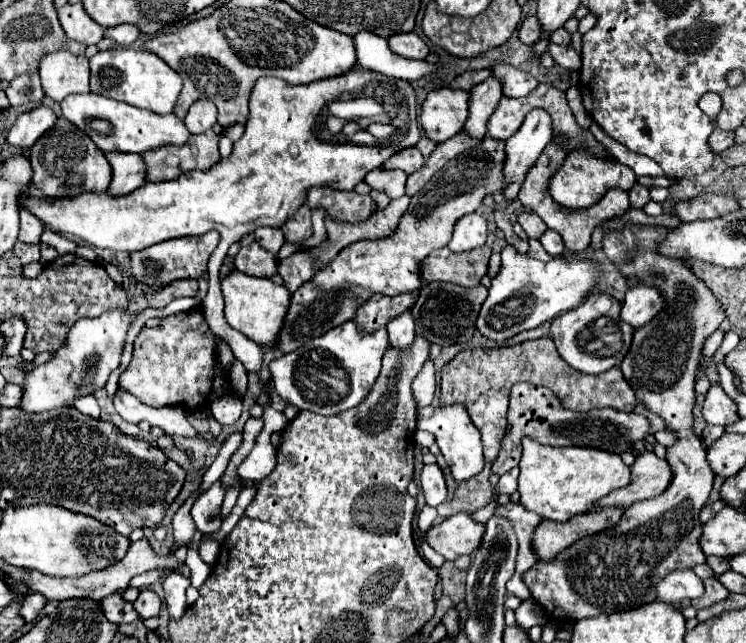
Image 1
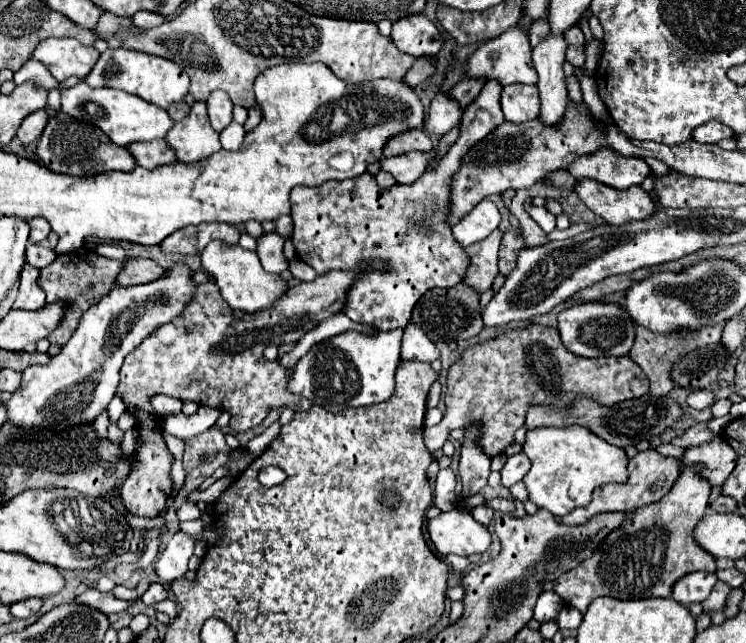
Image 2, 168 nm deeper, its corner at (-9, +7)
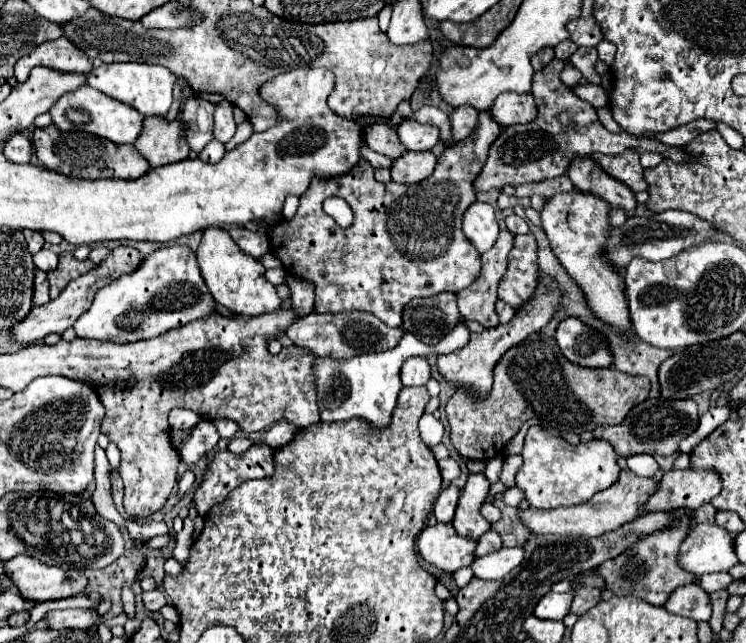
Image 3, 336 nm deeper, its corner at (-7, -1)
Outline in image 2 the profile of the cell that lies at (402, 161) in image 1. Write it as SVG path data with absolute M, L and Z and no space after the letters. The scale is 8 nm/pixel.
M409 129L407 133L399 133L395 139L389 139L383 147L383 157L397 157L409 151L429 151L431 141L423 129Z

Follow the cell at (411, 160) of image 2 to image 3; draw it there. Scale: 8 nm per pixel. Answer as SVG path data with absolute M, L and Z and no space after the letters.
M409 151L393 161L391 179L403 185L421 183L433 173L435 163L437 163L437 157L431 151Z

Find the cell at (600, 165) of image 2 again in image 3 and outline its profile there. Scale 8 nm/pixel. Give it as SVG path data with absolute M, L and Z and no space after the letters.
M593 153L591 159L613 179L625 183L633 193L645 191L647 183L643 179L643 167L639 163L639 157L635 153L623 153L623 155L603 155Z

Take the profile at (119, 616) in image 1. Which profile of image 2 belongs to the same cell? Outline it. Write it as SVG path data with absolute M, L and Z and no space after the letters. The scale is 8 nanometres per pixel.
M89 589L87 593L77 595L77 597L75 597L75 603L79 603L79 605L89 605L89 607L93 607L93 609L105 613L105 615L117 613L117 611L125 611L125 609L131 605L131 601L115 599L113 593L101 593L101 591L97 591L97 589Z

